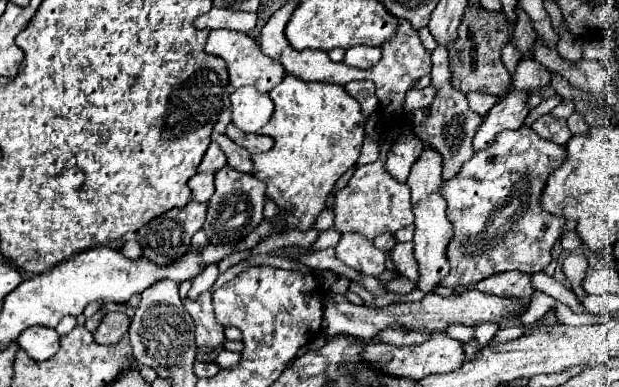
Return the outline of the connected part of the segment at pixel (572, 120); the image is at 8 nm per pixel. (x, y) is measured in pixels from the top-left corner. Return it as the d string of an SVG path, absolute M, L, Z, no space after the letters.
M573 113L569 119L567 119L567 127L573 131L573 135L579 135L579 133L583 133L589 125L585 123L585 119L583 119L583 115L579 115L579 113Z

